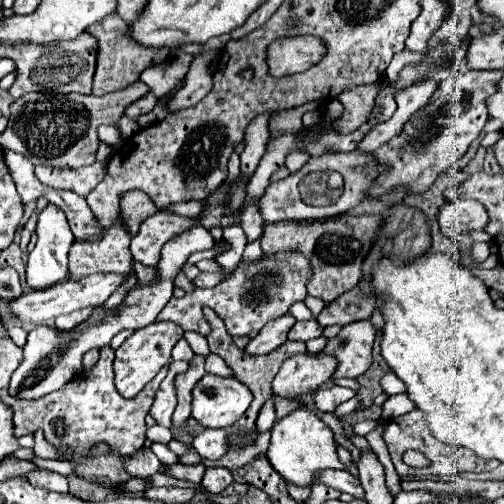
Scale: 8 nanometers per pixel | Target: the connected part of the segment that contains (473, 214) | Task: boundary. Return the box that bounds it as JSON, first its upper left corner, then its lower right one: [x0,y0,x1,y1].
[437,200,487,238]

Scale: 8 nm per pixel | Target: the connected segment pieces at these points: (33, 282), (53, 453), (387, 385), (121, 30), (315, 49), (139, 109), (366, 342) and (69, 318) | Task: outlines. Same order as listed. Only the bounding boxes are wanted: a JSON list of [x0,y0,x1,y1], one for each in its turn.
[[27,204,73,290],[33,430,61,458],[381,372,407,396],[85,14,171,96],[269,36,325,76],[125,94,157,116],[323,320,375,380],[55,306,93,330]]

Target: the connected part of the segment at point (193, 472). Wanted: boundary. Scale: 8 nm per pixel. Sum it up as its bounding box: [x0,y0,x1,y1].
[169,464,205,482]

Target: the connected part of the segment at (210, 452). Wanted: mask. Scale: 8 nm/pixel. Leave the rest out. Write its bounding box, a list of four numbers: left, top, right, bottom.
[193,430,227,460]

